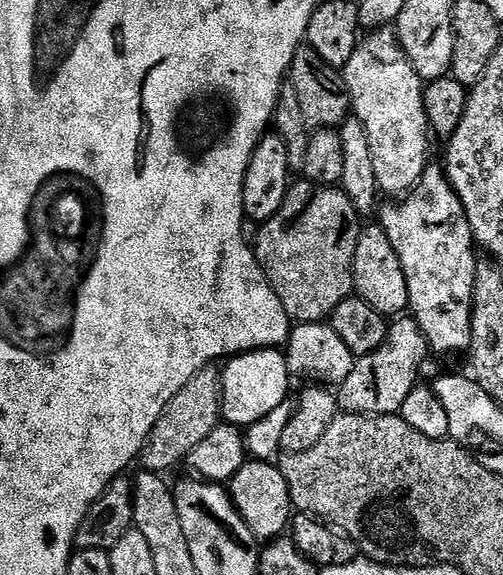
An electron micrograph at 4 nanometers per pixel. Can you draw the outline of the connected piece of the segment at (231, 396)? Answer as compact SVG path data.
M260 348L257 352L242 352L231 357L224 366L224 376L222 372L218 380L218 391L222 416L227 423L249 426L266 418L275 407L289 399L290 375L283 351Z

